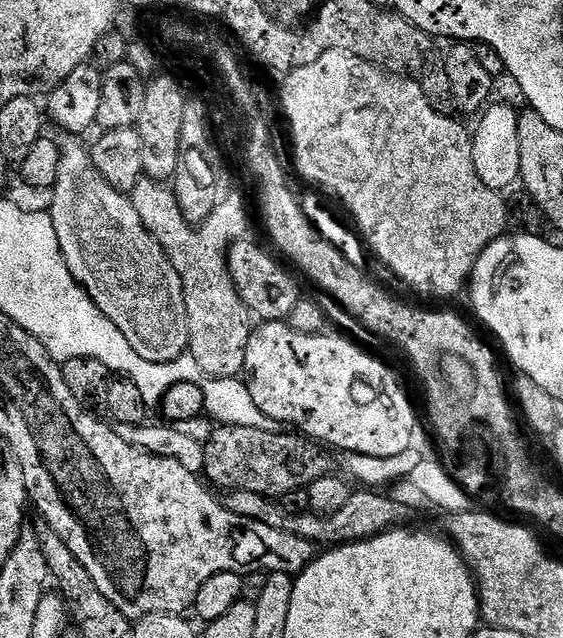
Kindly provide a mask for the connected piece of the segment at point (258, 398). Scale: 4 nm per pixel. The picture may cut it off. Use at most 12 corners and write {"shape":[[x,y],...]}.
{"shape":[[262,321],[259,412],[337,452],[414,449],[417,414],[379,359]]}

